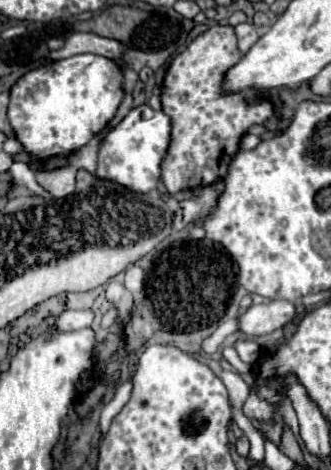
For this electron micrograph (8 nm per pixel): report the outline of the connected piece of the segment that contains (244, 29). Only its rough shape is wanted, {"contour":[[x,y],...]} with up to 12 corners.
{"contour":[[253,24],[235,26],[241,54],[259,40]]}

